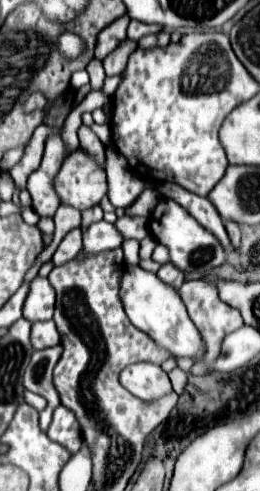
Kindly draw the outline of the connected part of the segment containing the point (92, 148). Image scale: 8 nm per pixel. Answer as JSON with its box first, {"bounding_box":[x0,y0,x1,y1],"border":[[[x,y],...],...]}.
{"bounding_box":[78,125,104,165],"border":[[[80,125],[78,129],[78,137],[80,137],[80,147],[86,149],[88,153],[94,155],[94,159],[102,165],[102,159],[104,159],[104,145],[102,141],[98,141],[98,137],[94,135],[94,131],[86,125]]]}

